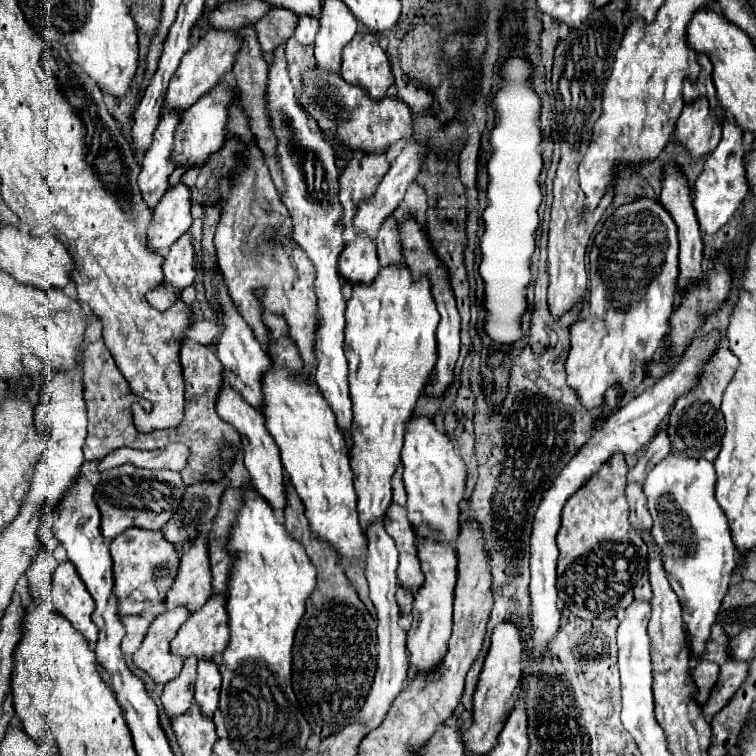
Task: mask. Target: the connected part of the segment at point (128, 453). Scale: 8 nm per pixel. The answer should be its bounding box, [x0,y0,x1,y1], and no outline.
[100,443,188,471]

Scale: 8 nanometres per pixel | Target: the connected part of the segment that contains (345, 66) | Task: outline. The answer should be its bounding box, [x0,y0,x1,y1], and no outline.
[340,31,394,99]

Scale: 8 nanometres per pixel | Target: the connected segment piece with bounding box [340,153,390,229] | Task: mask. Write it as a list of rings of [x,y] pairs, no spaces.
[[[364,155],[362,159],[350,159],[346,169],[340,175],[340,205],[342,219],[340,225],[344,229],[352,227],[352,219],[356,217],[358,205],[364,199],[370,199],[376,193],[380,179],[390,169],[386,155]]]

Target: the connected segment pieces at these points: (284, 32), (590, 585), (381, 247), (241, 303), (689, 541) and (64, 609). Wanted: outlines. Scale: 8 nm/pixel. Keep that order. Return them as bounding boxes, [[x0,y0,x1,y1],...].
[[254,7,298,53],[558,455,648,619],[376,215,402,265],[214,145,318,385],[644,453,736,663],[48,559,98,647]]

